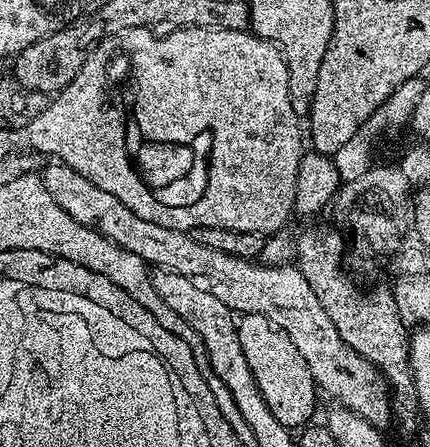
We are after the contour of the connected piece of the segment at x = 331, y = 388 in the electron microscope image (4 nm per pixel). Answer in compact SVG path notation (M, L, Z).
M50 162L40 172L42 185L56 198L56 202L76 222L89 228L95 228L102 236L106 236L116 246L136 254L148 266L164 268L168 272L184 274L188 279L206 288L224 306L228 306L236 314L264 314L280 330L292 338L296 350L308 362L308 370L312 374L315 385L323 393L335 396L341 407L360 414L375 428L385 429L386 423L392 420L392 393L386 383L382 371L372 362L368 362L344 338L340 338L340 330L328 318L324 306L312 294L312 286L304 279L298 267L284 264L266 264L255 262L245 256L233 256L224 250L212 250L196 242L188 232L172 230L168 226L156 226L156 222L148 222L140 218L120 202L108 190L100 190L100 186L92 186L88 178L76 174L67 164Z

